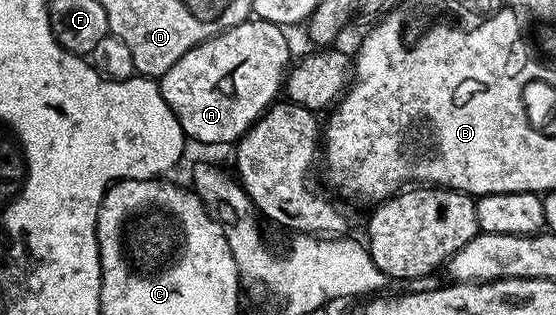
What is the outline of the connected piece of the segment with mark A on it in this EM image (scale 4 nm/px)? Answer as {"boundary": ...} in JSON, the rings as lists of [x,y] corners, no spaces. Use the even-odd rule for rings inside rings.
{"boundary":[[[241,22],[187,52],[171,69],[161,75],[161,95],[163,100],[167,100],[171,112],[175,112],[186,139],[193,141],[194,138],[195,141],[206,142],[209,146],[221,146],[224,142],[233,144],[256,125],[258,118],[278,101],[291,66],[289,42],[285,39],[285,34],[282,27],[270,22]]]}

